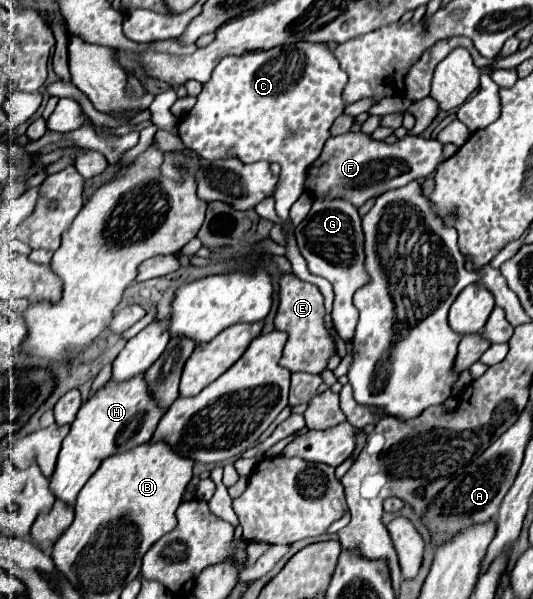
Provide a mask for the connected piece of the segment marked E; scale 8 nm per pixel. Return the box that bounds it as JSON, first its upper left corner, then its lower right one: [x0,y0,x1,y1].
[274,274,332,374]

